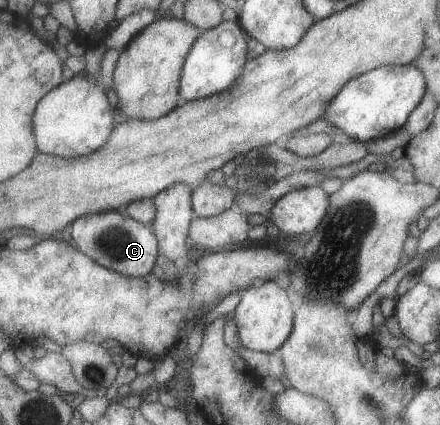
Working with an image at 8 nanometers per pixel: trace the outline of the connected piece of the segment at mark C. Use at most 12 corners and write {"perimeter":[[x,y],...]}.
{"perimeter":[[125,209],[84,216],[71,235],[84,253],[130,277],[162,254],[153,226]]}

